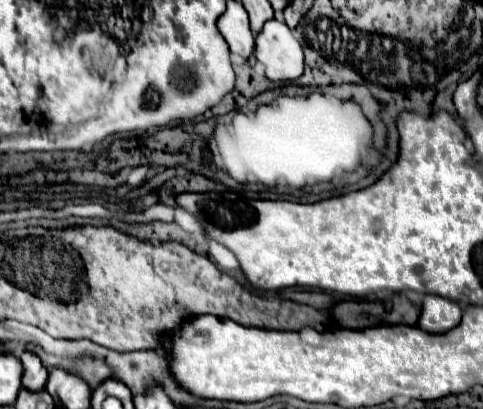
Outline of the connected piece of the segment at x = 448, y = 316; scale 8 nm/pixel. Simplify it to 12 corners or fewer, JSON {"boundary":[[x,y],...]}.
{"boundary":[[427,294],[417,326],[443,334],[461,322],[455,302]]}

